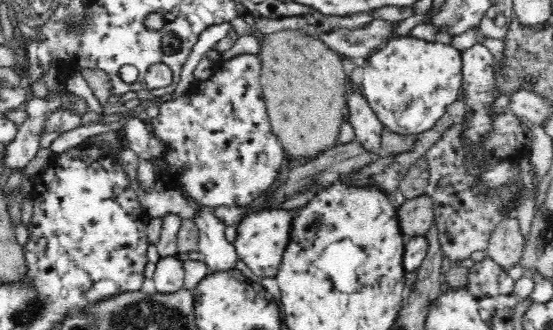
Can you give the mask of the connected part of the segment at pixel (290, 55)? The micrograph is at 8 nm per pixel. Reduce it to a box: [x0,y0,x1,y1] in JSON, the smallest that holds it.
[260,30,349,160]

